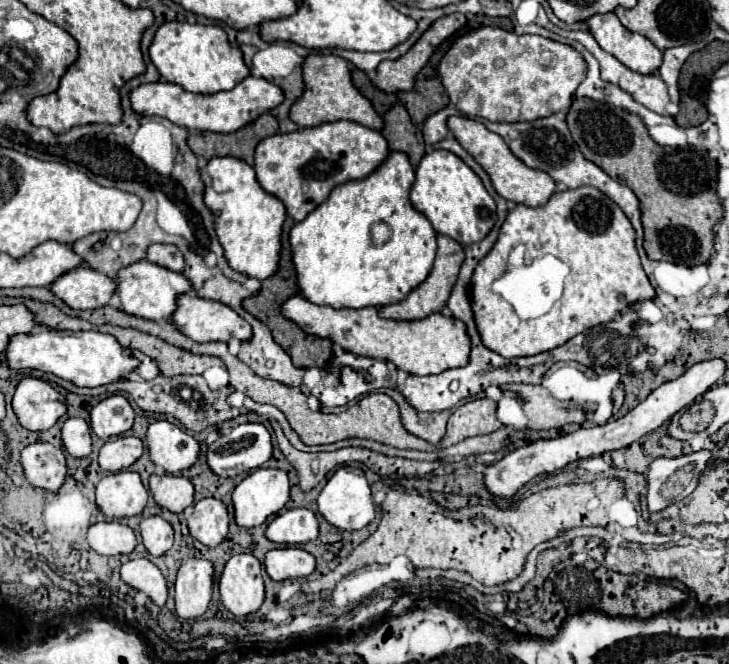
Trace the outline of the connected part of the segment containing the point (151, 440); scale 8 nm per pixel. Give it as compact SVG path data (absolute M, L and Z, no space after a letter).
M154 421L146 431L150 461L166 473L178 473L196 463L200 445L170 421Z

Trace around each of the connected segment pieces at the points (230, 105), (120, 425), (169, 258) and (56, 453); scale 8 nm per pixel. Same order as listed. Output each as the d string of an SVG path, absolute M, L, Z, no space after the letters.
M252 75L246 77L240 85L236 85L232 91L220 91L214 95L188 93L180 85L162 83L162 81L140 85L138 89L134 89L130 93L132 109L140 115L148 115L148 117L156 115L156 117L164 117L180 127L186 127L190 131L214 131L214 133L238 131L238 129L246 127L248 123L252 123L254 119L258 119L258 115L278 107L278 103L282 103L282 99L284 99L284 95L278 85L274 85L272 81L266 81L266 79L252 77Z
M110 395L90 411L90 427L100 439L110 439L126 433L132 427L132 421L134 409L122 395Z
M150 245L146 259L170 271L184 271L184 257L176 245Z
M32 443L20 451L20 463L24 477L30 485L58 491L66 479L66 459L64 451L50 443Z

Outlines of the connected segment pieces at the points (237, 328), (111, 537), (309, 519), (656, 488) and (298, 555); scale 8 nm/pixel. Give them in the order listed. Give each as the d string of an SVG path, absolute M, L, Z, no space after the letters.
M182 295L178 297L178 309L172 317L172 321L178 325L178 329L190 337L196 343L212 343L212 341L224 341L228 343L230 339L246 341L252 335L252 327L228 305L218 303L218 301L206 301L194 295Z
M102 521L88 529L88 543L98 555L130 555L136 547L136 535L120 521Z
M290 509L274 517L264 537L278 545L300 545L318 537L318 521L310 509Z
M698 451L676 459L654 459L644 473L648 481L648 511L658 513L668 505L674 505L688 497L696 489L710 457L710 451Z
M284 547L284 549L268 551L264 565L266 565L266 573L274 581L302 579L316 571L314 555L310 555L300 547Z

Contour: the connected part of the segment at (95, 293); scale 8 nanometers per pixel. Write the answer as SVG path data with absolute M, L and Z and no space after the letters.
M76 267L64 273L48 289L72 309L106 307L116 295L116 283L90 267Z

